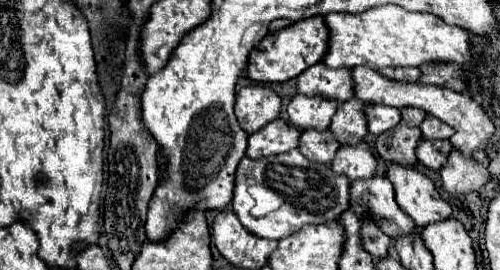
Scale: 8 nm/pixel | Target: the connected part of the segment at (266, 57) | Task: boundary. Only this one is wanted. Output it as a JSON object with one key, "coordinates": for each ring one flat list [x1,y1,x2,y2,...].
{"coordinates":[[312,16,294,22,284,30,268,34,260,42,260,46,252,50,246,76,254,82,286,82,290,78,296,78,302,70,306,70,306,66,322,62,324,56,328,54,328,44,330,44,330,30,326,26,324,16]]}

